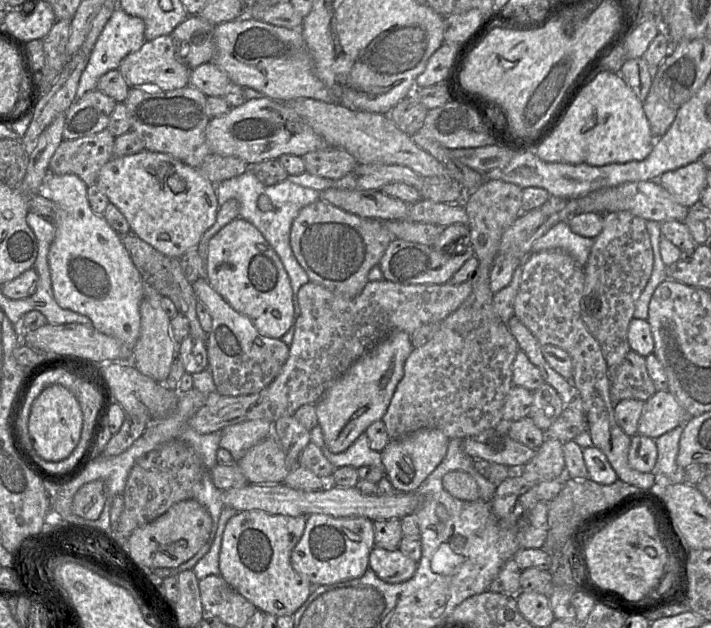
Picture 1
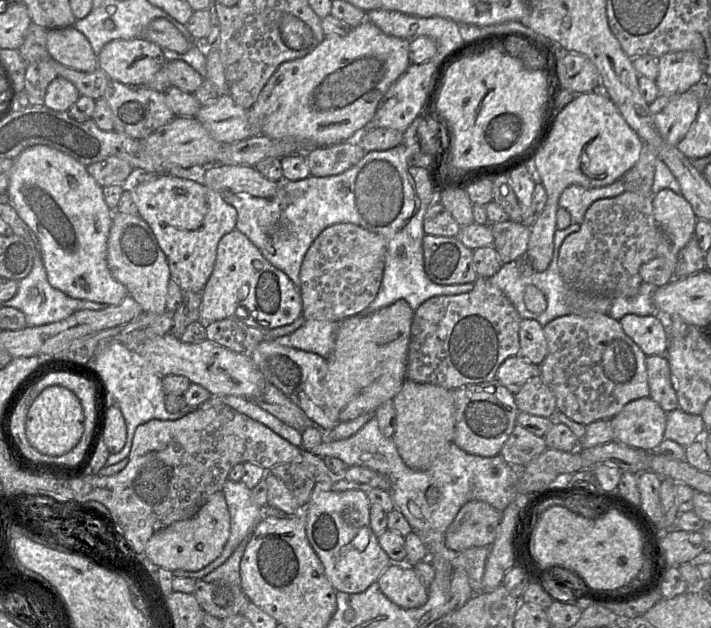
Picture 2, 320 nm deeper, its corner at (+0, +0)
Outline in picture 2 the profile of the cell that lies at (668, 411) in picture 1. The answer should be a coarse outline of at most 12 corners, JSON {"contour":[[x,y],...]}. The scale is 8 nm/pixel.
{"contour":[[650,396],[611,419],[613,441],[648,452],[664,440],[667,412]]}

